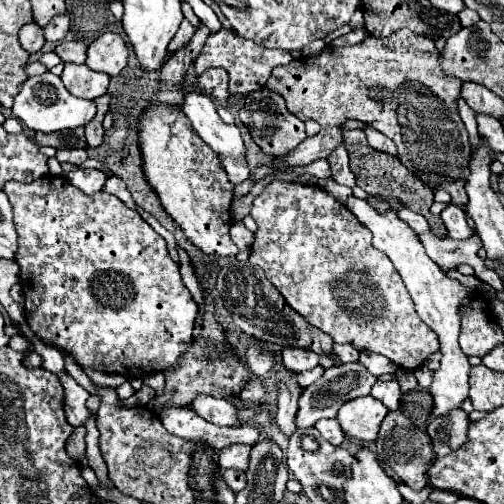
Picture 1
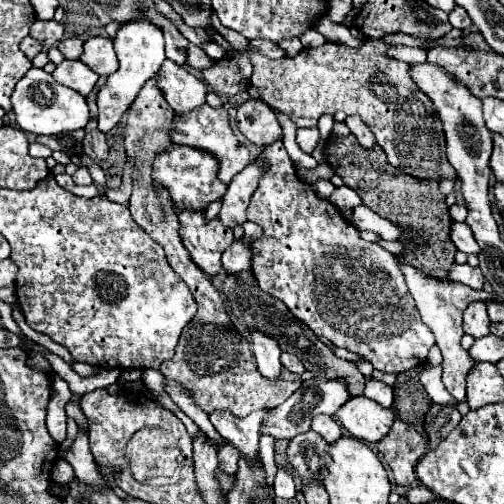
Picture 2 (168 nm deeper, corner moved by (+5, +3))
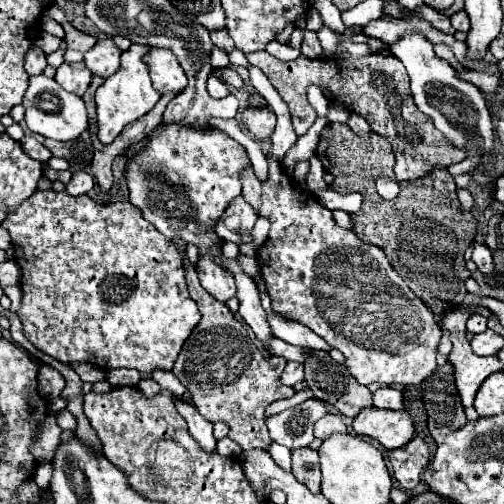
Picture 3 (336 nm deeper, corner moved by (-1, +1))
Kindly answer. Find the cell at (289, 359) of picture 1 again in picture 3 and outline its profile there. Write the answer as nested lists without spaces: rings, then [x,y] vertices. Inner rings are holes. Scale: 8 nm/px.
[[[289,361],[287,367],[285,367],[285,371],[283,371],[283,375],[281,375],[281,381],[285,385],[289,385],[289,387],[295,385],[295,383],[299,383],[299,381],[303,381],[303,365],[299,365],[295,361]]]

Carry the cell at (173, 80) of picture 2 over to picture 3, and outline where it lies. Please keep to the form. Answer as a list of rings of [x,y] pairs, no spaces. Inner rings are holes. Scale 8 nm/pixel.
[[[151,47],[143,61],[149,65],[149,77],[159,93],[181,93],[187,85],[187,77],[169,49]]]

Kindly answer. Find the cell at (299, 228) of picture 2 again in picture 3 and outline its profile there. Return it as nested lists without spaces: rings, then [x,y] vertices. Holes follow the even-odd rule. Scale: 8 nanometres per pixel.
[[[251,67],[249,79],[251,85],[267,99],[269,109],[277,117],[277,125],[271,135],[271,151],[267,155],[269,181],[263,185],[259,207],[259,215],[271,221],[271,231],[269,239],[257,253],[257,261],[271,295],[273,311],[289,321],[297,321],[309,327],[313,333],[323,337],[333,349],[339,349],[345,357],[345,367],[361,385],[371,383],[419,385],[423,379],[427,379],[427,375],[431,375],[431,369],[437,367],[435,349],[441,339],[441,329],[435,323],[433,313],[421,303],[421,299],[415,299],[415,295],[411,295],[411,289],[403,283],[397,271],[393,271],[391,263],[387,261],[379,247],[363,243],[353,231],[339,227],[331,211],[319,205],[313,193],[293,189],[291,179],[283,173],[281,167],[281,159],[285,157],[287,149],[297,141],[297,135],[291,127],[287,105],[273,89],[269,79],[263,75],[263,71]]]

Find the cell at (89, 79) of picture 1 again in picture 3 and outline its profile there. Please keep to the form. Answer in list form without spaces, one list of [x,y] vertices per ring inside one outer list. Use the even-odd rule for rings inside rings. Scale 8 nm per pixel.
[[[83,61],[81,63],[63,63],[61,67],[57,67],[55,81],[69,93],[75,93],[81,97],[91,83],[91,71],[85,67]]]

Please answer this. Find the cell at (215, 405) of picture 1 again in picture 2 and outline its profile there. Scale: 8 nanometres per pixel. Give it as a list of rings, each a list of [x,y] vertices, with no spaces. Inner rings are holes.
[[[217,409],[215,413],[209,413],[209,421],[223,439],[241,451],[241,455],[253,459],[259,453],[259,427],[267,413],[269,409],[259,409],[247,417],[235,417],[231,411]]]

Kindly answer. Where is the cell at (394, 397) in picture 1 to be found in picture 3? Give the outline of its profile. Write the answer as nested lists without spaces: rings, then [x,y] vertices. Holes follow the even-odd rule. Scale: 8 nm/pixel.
[[[381,387],[373,393],[373,405],[379,409],[403,409],[403,395],[393,387]]]

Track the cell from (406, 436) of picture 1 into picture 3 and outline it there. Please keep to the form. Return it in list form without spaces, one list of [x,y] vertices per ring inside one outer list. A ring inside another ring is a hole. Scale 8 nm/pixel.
[[[413,437],[413,441],[405,447],[389,451],[389,461],[393,467],[393,477],[399,481],[401,489],[411,491],[421,481],[425,467],[431,463],[431,455],[425,441]]]

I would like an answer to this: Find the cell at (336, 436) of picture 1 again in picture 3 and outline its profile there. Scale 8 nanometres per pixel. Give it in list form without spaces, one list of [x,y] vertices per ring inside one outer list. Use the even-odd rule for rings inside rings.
[[[327,413],[325,417],[321,417],[317,423],[315,423],[315,437],[317,439],[327,439],[331,433],[343,433],[345,431],[345,423],[341,421],[339,415],[331,415]]]

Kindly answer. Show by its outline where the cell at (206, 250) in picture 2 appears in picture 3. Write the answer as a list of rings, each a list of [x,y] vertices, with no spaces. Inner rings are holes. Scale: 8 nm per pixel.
[[[199,259],[197,275],[201,285],[213,295],[217,301],[227,303],[231,297],[235,297],[235,279],[231,279],[231,273],[221,269],[219,263],[213,263],[211,259]]]

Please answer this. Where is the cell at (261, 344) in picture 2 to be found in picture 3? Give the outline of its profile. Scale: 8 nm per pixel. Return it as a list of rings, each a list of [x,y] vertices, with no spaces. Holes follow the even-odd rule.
[[[171,123],[159,135],[153,135],[143,151],[125,161],[125,179],[129,187],[129,201],[141,211],[145,221],[149,221],[169,239],[179,235],[187,245],[197,245],[201,257],[209,253],[211,259],[215,259],[235,277],[239,315],[255,331],[259,341],[267,341],[273,333],[259,301],[259,289],[253,277],[243,273],[239,259],[223,257],[223,241],[213,229],[231,201],[241,195],[241,173],[249,165],[251,161],[245,149],[221,129],[201,129]]]

